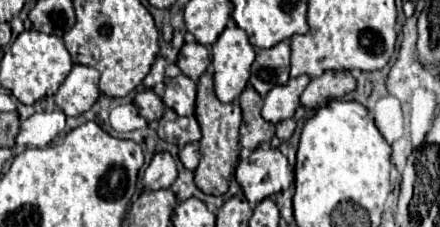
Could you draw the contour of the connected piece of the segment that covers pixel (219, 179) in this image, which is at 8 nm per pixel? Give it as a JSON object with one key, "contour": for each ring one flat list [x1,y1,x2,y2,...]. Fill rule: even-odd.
{"contour":[[204,73,198,79,198,95,196,95,196,117,202,129,200,141,200,165,194,171,196,187,208,195,224,195,228,191,232,173,238,163,240,143,238,143,238,127,242,123,242,110,238,103,222,103,214,93,212,73]]}

